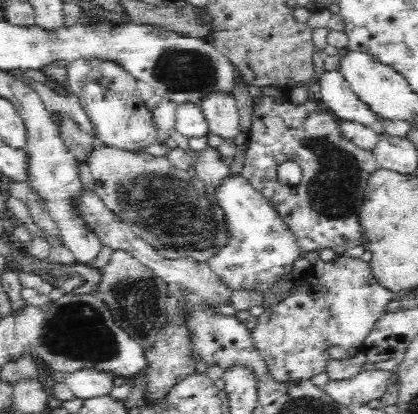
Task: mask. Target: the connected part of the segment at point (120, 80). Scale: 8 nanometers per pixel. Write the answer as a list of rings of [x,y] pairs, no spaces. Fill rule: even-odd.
[[[79,60],[68,65],[66,74],[67,89],[79,98],[81,107],[96,129],[98,141],[131,150],[139,150],[153,143],[155,124],[151,111],[139,94],[137,80],[123,68],[111,62]]]

